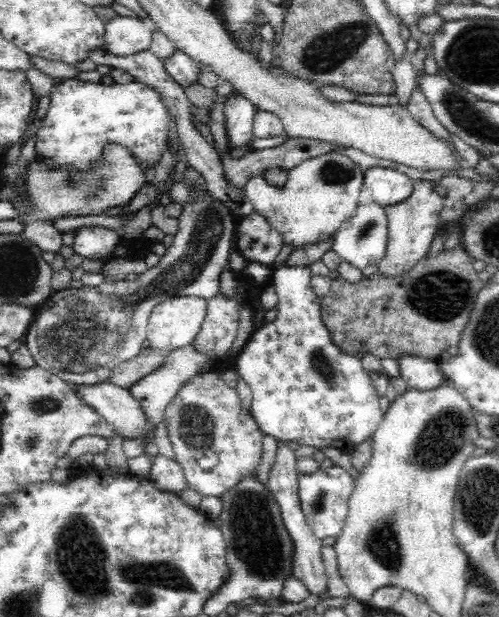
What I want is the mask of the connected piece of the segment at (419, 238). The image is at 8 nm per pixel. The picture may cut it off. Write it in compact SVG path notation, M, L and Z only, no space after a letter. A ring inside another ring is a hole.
M414 180L414 188L407 201L385 208L388 219L388 244L385 257L377 265L377 272L385 278L395 278L395 275L403 275L411 271L412 267L423 259L429 245L441 229L437 224L437 215L442 207L443 198L435 193L432 182Z

